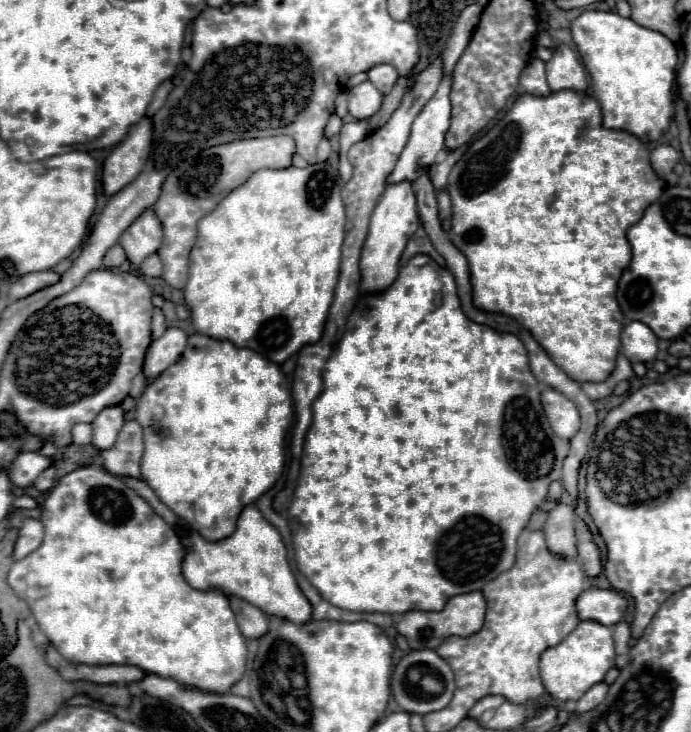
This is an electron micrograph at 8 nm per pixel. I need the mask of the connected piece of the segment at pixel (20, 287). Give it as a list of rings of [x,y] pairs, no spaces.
[[[40,271],[40,273],[32,273],[32,275],[24,275],[20,277],[16,283],[12,283],[10,287],[10,301],[16,301],[16,299],[22,299],[22,297],[28,297],[52,283],[58,281],[58,273],[54,271]]]

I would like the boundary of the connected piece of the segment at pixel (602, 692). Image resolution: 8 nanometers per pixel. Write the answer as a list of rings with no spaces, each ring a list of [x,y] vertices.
[[[604,681],[596,683],[596,685],[590,687],[590,689],[586,691],[586,695],[576,703],[576,711],[578,711],[578,713],[584,713],[584,711],[590,711],[592,707],[600,705],[600,703],[604,701],[606,693],[608,693],[608,683],[604,683]]]

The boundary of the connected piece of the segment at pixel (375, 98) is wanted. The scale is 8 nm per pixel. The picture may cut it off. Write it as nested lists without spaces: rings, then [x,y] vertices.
[[[364,81],[348,91],[348,111],[358,121],[376,115],[380,105],[382,105],[382,93],[370,81]]]

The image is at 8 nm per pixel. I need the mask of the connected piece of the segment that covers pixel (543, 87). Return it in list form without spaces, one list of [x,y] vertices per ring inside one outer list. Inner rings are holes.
[[[538,57],[530,59],[530,63],[524,67],[524,71],[520,75],[520,85],[526,93],[550,95],[550,87],[546,81],[546,69],[544,69],[542,59],[538,59]]]

